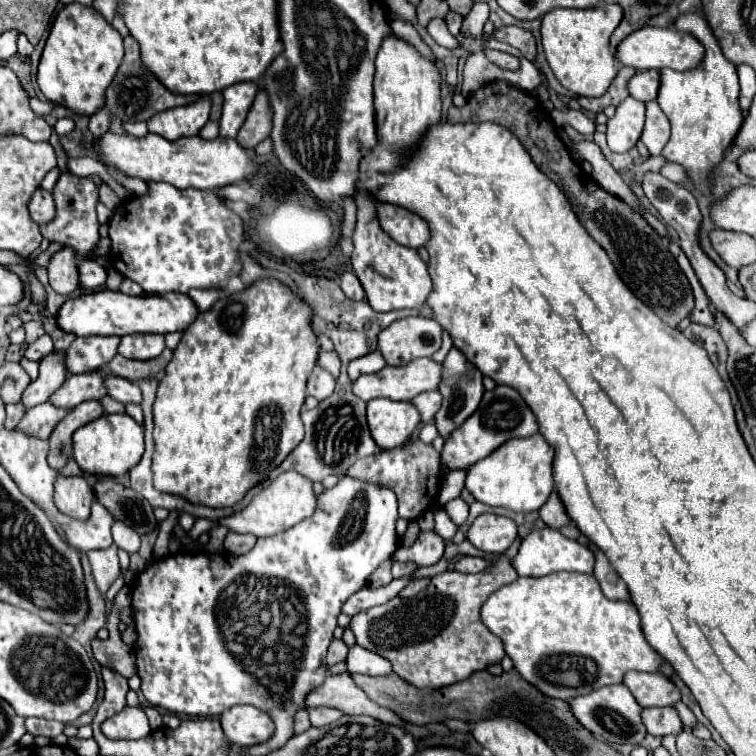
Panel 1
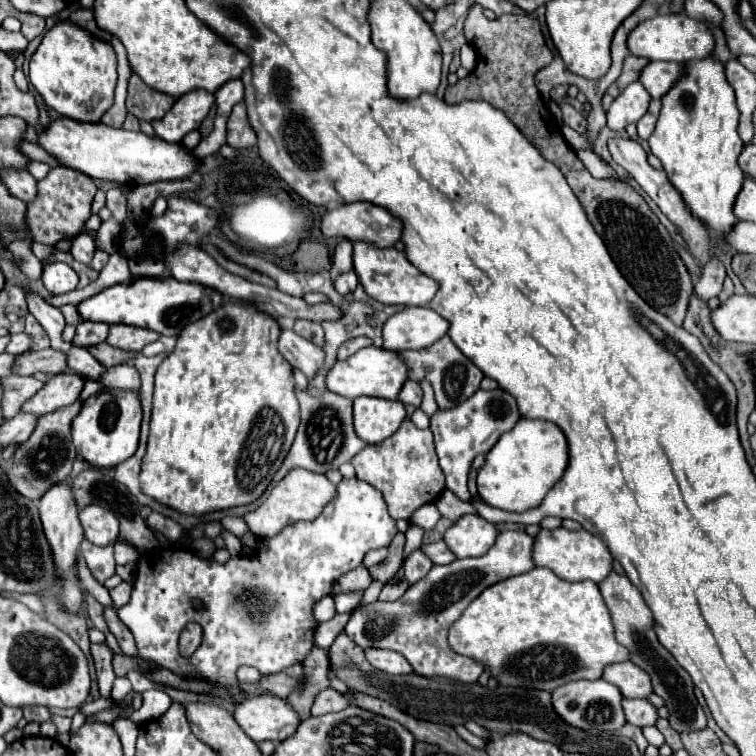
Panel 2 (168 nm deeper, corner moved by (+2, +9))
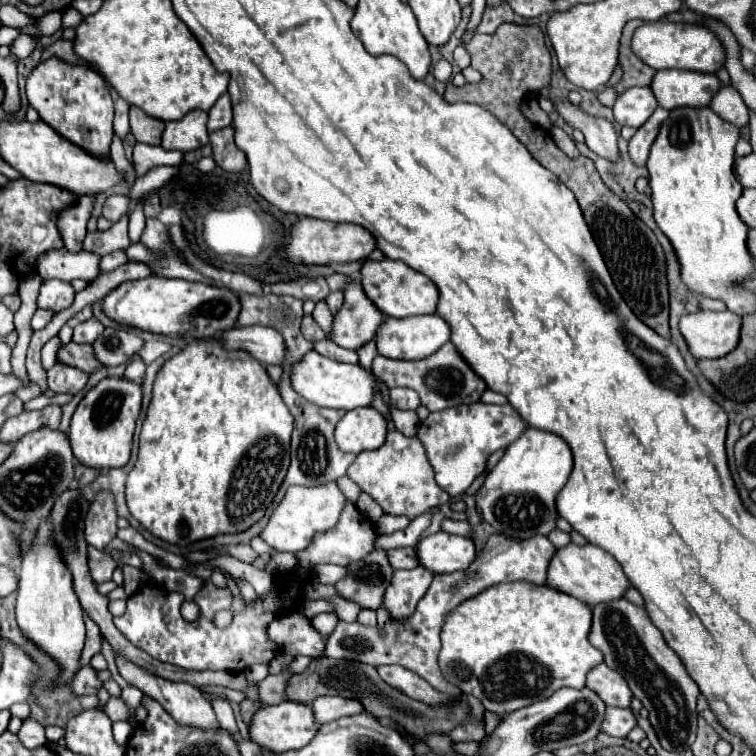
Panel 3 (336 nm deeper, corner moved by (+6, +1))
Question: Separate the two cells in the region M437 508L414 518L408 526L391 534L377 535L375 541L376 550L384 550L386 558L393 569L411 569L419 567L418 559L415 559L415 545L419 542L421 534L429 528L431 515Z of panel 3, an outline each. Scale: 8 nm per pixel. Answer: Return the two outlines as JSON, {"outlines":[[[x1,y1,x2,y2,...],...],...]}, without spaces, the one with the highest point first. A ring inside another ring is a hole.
{"outlines":[[[437,508,431,509,431,511,414,518,408,524,408,526,391,534,377,535,375,541,376,550,384,550,391,548,401,548,401,547,415,547,417,542,419,542,419,537,421,534,429,528,431,524,431,515,437,511]],[[415,547,391,548,386,551,386,558,393,569,411,569,419,567,415,559]]]}

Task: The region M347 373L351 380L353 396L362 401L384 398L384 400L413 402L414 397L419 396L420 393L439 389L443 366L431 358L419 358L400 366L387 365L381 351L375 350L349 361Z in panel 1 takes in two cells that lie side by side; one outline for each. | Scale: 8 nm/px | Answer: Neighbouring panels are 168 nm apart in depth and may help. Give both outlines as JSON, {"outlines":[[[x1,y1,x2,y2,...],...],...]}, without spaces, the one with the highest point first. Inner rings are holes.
{"outlines":[[[375,350,363,355,363,357,357,357,356,359,349,361,347,373,350,380,355,380,365,374,379,372,380,369,383,369,386,365,386,360,381,351]],[[419,358,406,365,386,365,379,372,365,374,360,376,359,379,351,380,351,391,353,396,365,402,376,398,413,402,414,397,419,396,420,393,438,390,441,376,443,376,441,363,436,363,431,358]]]}

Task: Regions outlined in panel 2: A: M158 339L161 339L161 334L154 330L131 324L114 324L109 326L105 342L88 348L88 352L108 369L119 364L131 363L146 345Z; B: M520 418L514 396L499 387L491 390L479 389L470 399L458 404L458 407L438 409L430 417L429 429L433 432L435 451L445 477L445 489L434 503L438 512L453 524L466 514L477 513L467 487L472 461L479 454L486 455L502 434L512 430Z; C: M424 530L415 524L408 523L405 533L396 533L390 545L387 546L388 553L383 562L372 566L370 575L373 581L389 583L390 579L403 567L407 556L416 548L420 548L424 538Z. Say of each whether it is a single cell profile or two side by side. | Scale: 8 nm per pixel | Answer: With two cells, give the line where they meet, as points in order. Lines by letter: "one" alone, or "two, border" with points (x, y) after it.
A: two, border (105, 342), (122, 349), (137, 352)
B: two, border (445, 488), (450, 489), (461, 500), (471, 501)
C: two, border (404, 533), (403, 547), (404, 561)

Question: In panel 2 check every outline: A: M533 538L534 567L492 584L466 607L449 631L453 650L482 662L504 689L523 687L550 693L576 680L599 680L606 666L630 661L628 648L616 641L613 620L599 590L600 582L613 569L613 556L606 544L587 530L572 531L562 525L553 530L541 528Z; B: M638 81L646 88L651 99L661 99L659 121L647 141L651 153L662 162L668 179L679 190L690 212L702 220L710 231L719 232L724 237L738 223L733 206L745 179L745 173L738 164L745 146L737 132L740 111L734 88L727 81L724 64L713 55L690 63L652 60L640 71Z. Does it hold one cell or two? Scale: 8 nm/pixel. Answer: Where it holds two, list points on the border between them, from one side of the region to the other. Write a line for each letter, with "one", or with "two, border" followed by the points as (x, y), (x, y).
A: two, border (534, 567), (543, 566), (549, 568), (560, 577), (570, 581), (590, 579), (598, 585)
B: two, border (683, 63), (682, 73), (667, 89), (661, 99)

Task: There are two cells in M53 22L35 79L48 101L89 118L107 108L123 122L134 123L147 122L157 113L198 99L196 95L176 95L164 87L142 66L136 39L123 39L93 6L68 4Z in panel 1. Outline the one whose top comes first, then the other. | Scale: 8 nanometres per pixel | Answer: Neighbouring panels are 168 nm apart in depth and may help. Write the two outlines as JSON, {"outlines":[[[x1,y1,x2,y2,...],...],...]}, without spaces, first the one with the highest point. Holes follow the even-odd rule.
{"outlines":[[[71,3,56,15,36,73,36,83,48,101,76,115,95,116,105,108,105,90,124,58,123,38,93,6]],[[132,36,123,39,124,58,117,70,112,84,105,90,105,108,119,117,123,122,147,122,157,113,173,107,184,106,198,99,196,95,176,95,164,87,152,73,149,73,140,62,140,45]]]}

